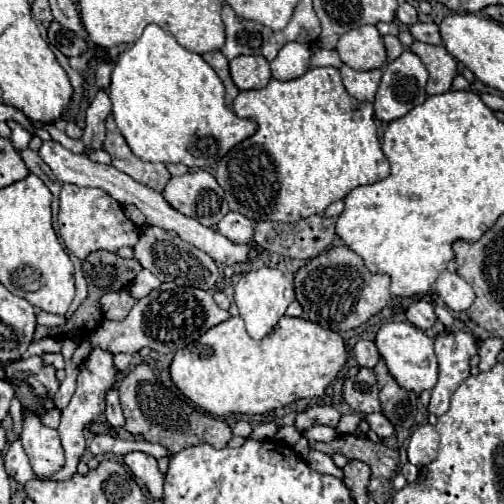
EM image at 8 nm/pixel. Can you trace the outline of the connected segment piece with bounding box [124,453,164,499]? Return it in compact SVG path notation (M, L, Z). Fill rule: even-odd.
M128 453L124 455L124 463L130 467L134 477L140 477L152 499L162 499L164 495L164 473L158 469L158 461L146 453Z

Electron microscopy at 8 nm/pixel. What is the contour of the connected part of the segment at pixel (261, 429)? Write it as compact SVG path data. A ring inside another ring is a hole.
M264 423L264 425L254 427L254 431L252 431L250 437L256 439L256 441L270 441L270 439L274 439L274 435L276 435L278 429L280 429L278 423Z

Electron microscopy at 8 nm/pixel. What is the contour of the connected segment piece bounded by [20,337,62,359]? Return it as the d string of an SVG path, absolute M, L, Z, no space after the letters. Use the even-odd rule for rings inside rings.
M46 337L42 341L32 341L32 345L26 349L26 353L20 359L32 357L32 355L40 355L40 353L54 353L62 349L62 341L54 339L54 337Z

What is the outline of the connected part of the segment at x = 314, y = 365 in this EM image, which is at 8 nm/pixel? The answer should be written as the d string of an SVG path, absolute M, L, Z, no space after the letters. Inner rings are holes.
M230 317L228 321L222 321L220 325L208 329L192 345L176 351L170 363L170 379L182 391L182 395L186 395L210 415L260 415L284 407L296 399L322 397L326 387L336 379L340 367L346 363L346 357L348 355L342 337L308 319L282 317L272 333L268 333L268 337L256 341L246 333L244 321L240 317Z

